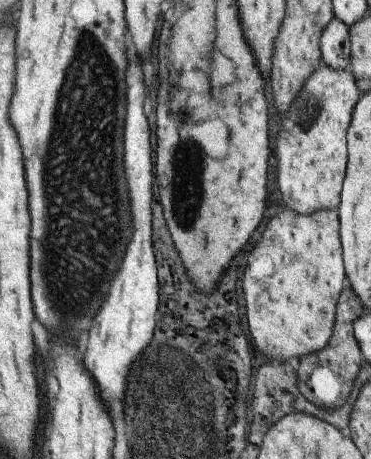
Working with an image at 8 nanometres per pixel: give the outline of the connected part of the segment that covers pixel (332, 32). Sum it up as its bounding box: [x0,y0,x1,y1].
[318,17,349,70]

